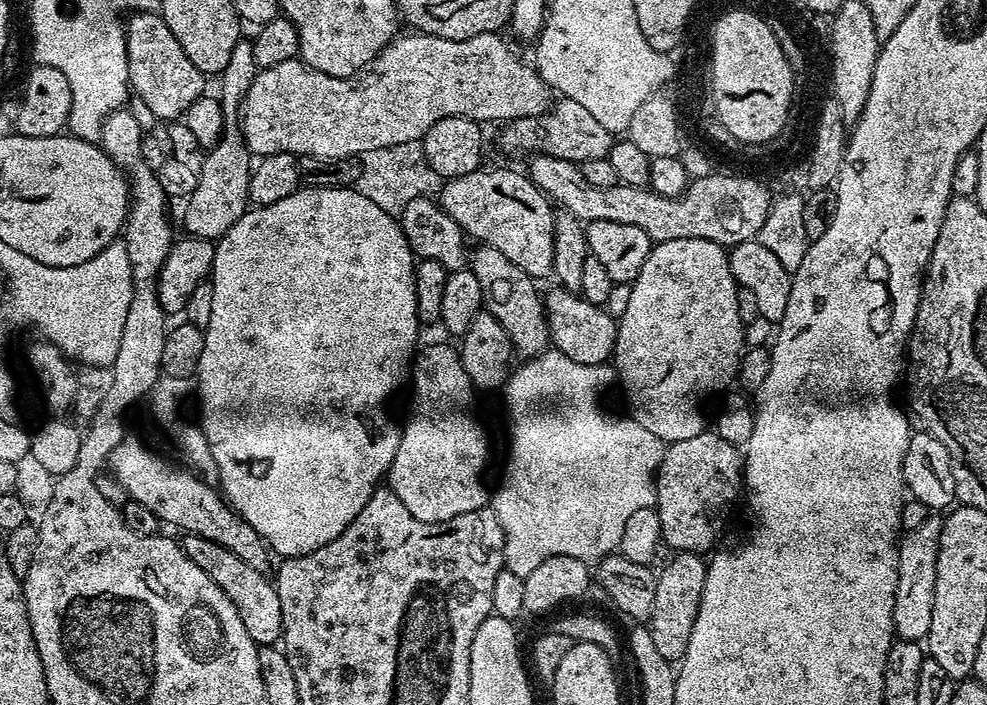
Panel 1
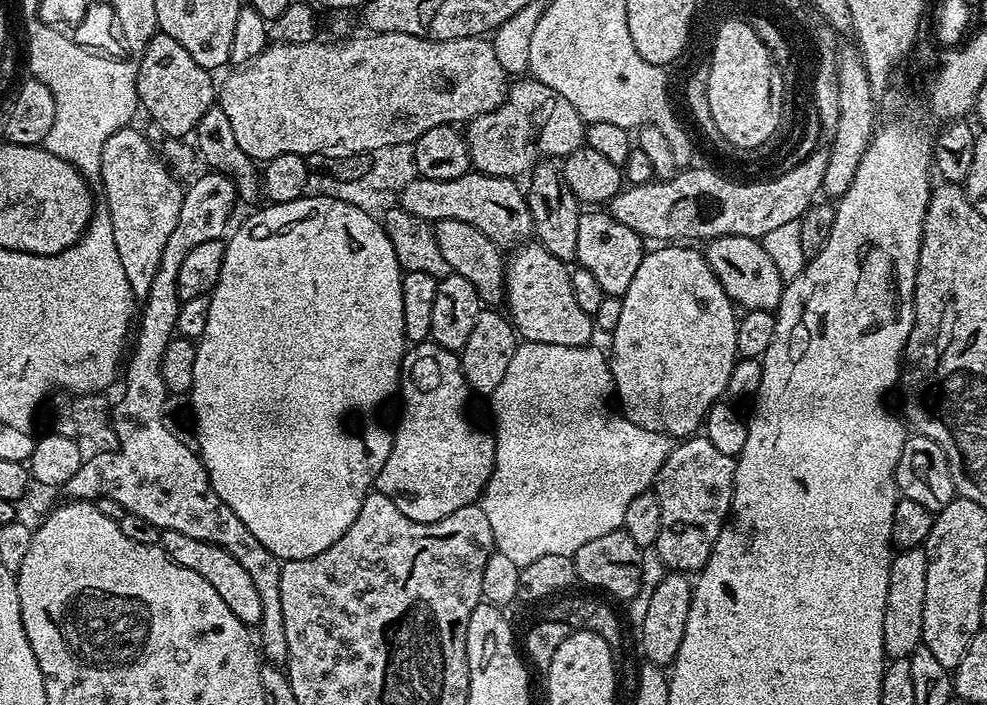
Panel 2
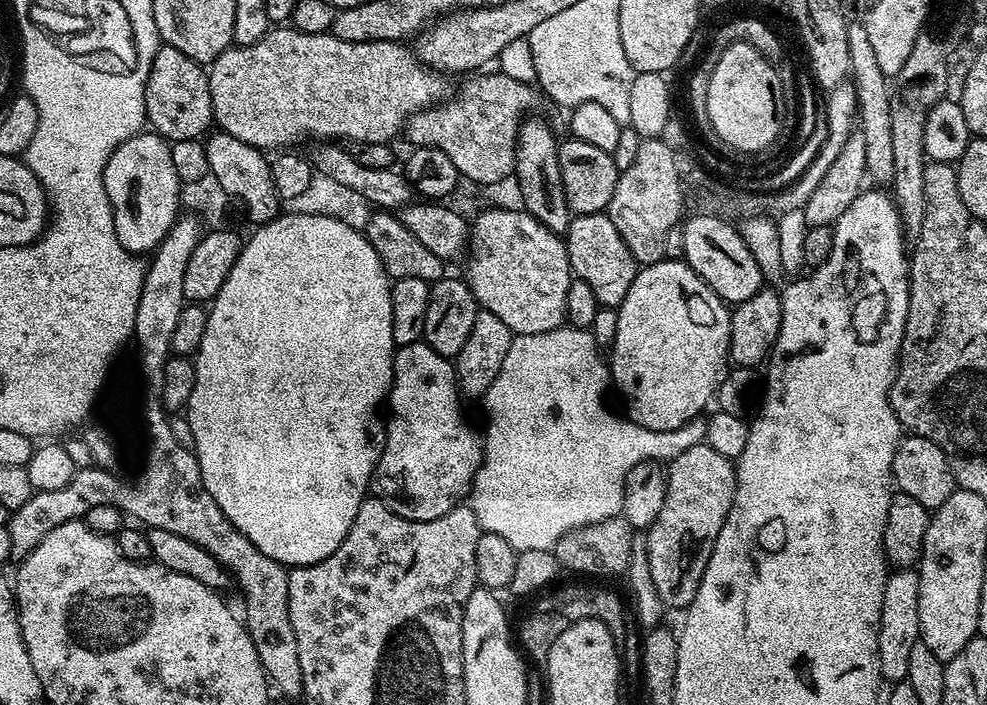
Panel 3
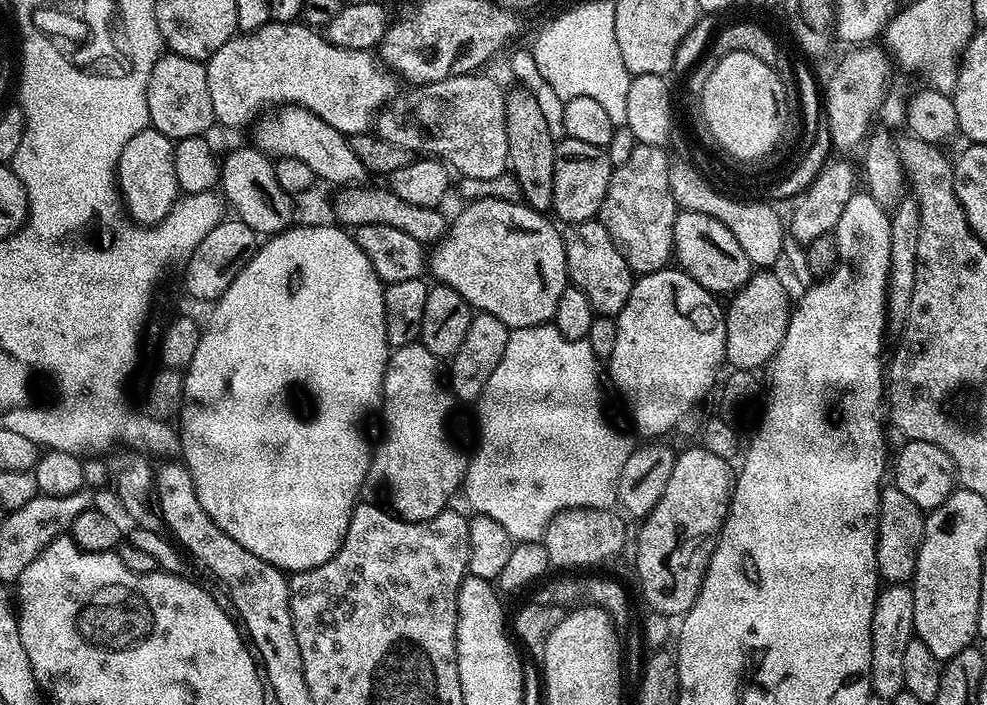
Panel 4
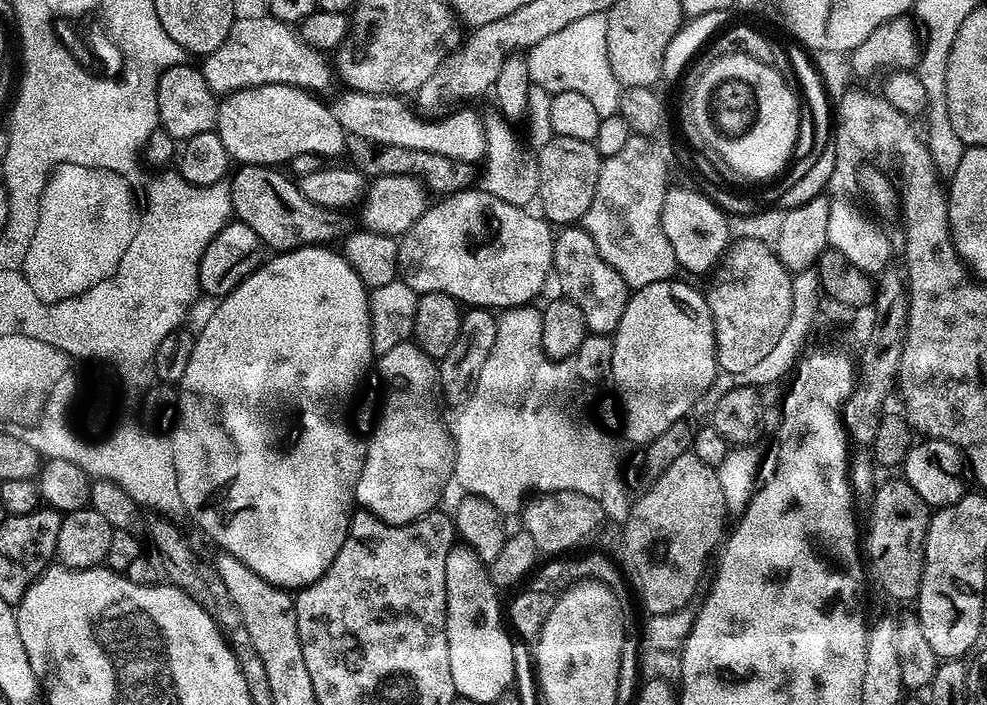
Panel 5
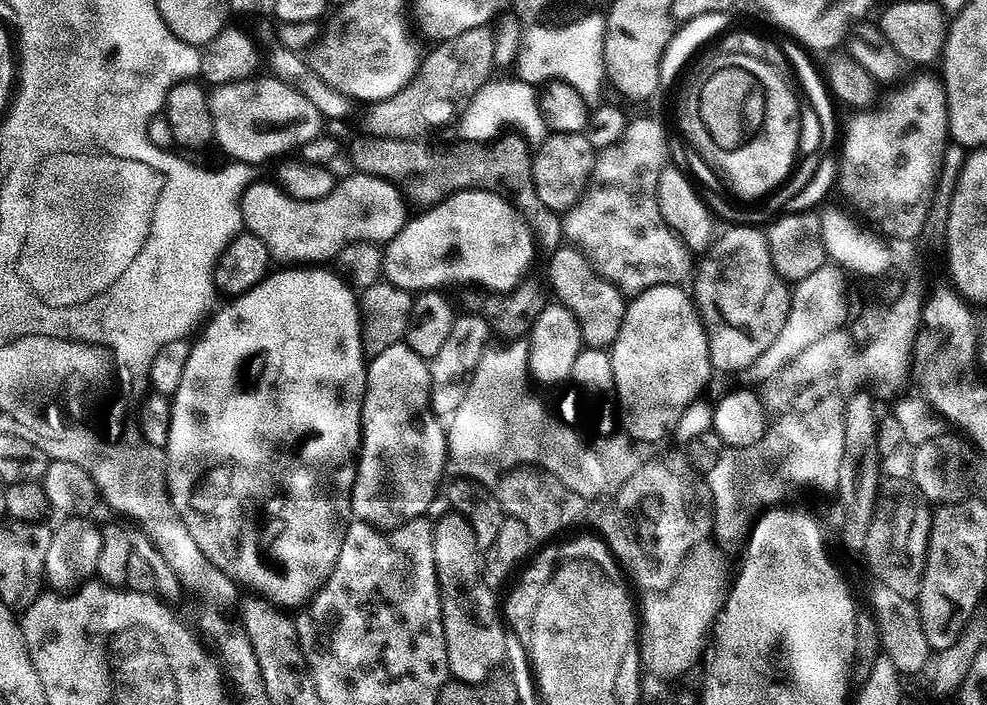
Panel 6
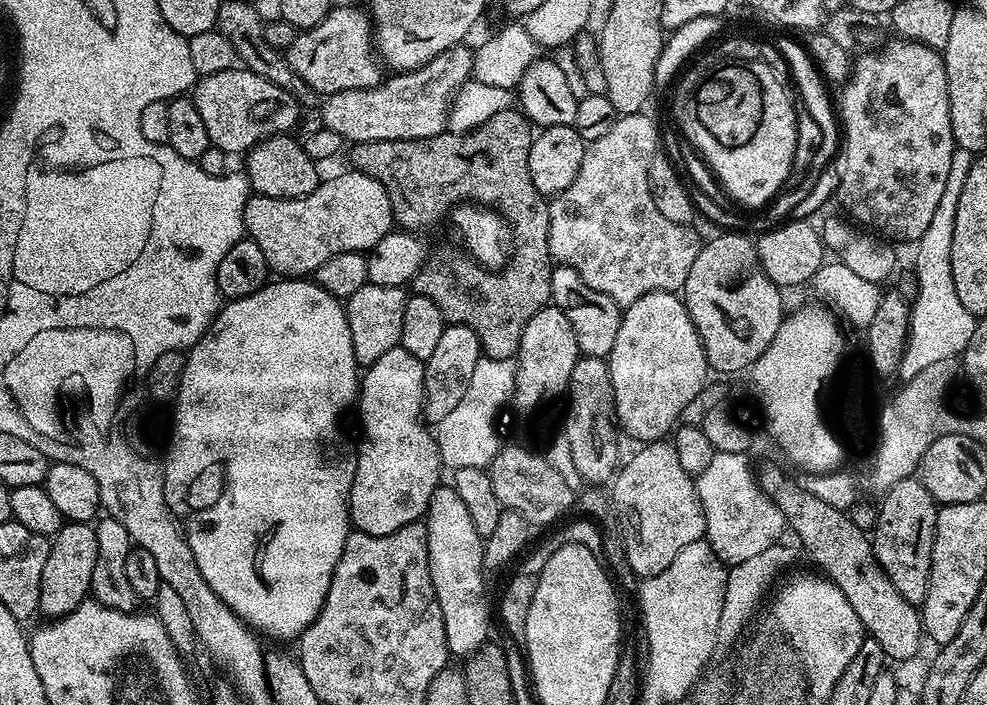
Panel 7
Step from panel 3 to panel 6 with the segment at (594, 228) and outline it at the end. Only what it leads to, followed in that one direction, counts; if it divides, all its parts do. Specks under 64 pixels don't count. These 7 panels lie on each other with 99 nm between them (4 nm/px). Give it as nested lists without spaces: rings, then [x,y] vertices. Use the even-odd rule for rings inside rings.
[[[576,246],[555,248],[547,259],[548,284],[556,295],[553,297],[564,304],[566,310],[570,310],[570,314],[574,314],[585,345],[589,348],[611,349],[613,342],[618,338],[618,330],[622,330],[622,318],[626,307],[625,293],[598,275],[596,267]]]

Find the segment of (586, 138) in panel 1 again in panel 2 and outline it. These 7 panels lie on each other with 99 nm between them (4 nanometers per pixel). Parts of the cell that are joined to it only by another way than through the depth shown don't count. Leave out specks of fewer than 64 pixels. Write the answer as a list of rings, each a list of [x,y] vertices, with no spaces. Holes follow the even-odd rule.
[[[520,78],[511,85],[508,96],[492,112],[483,112],[467,121],[466,139],[472,168],[482,174],[520,178],[531,173],[545,158],[569,156],[574,150],[585,147],[586,121],[558,94],[541,80]]]

